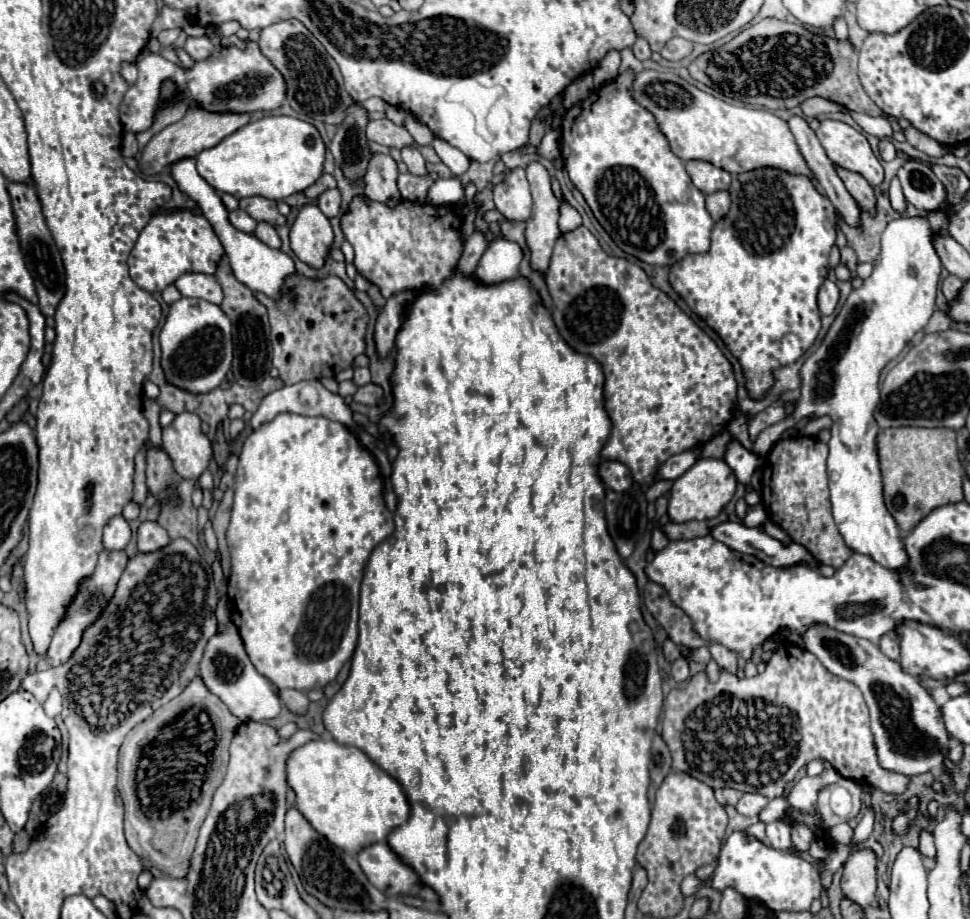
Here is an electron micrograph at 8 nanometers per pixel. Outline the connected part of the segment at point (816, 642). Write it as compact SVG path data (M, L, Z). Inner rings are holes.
M828 625L806 627L806 631L802 633L802 641L804 647L814 653L830 673L852 681L864 693L870 709L878 761L882 767L908 777L926 771L942 771L950 735L946 735L940 707L936 705L932 695L918 683L918 677L906 675L900 663L882 655L878 645L870 643L868 639L856 639Z

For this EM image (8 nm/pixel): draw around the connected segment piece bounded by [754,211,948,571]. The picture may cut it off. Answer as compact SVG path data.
M932 211L928 217L900 217L888 223L888 227L882 233L882 253L872 275L864 279L860 289L854 289L850 293L850 297L846 299L844 307L836 315L832 327L828 329L816 353L812 353L800 367L800 399L796 401L794 413L782 419L780 423L776 423L774 427L764 429L760 437L754 441L754 451L758 451L760 455L768 455L770 447L780 439L782 431L794 427L794 423L798 423L800 419L822 417L822 415L832 417L834 425L830 428L827 474L830 481L830 501L832 501L834 521L846 545L852 551L870 555L874 561L882 563L884 567L890 567L892 571L900 571L906 565L906 553L902 551L902 533L898 531L898 525L894 523L894 517L888 513L882 497L882 477L880 477L880 461L878 461L878 447L876 447L876 435L880 427L874 419L874 409L880 401L878 379L880 379L880 371L894 357L900 355L906 343L920 329L924 329L924 325L928 323L934 311L942 263L932 247L932 237L942 227L942 223L948 223L948 219L940 211Z

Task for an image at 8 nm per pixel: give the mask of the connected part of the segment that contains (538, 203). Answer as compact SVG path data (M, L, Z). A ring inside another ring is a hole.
M532 161L526 167L528 183L532 189L532 217L528 219L526 227L526 241L532 251L532 265L534 269L546 273L552 247L560 237L558 219L560 219L560 201L556 199L550 187L550 173L540 161Z

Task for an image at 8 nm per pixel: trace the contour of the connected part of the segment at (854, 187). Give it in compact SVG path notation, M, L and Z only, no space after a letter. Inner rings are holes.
M834 165L836 167L836 173L838 177L842 179L842 183L846 185L846 191L856 199L856 203L866 209L868 213L874 215L874 209L876 209L876 199L874 199L874 191L870 187L870 183L860 175L860 173L854 173L854 171L848 171L840 165Z

